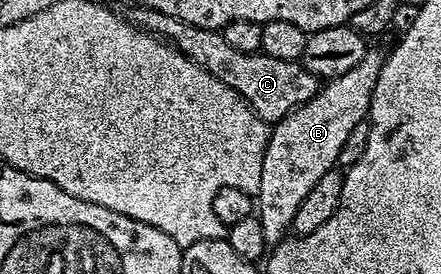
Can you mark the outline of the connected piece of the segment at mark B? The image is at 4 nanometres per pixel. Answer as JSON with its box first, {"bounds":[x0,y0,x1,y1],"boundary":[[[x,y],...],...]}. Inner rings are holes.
{"bounds":[257,49,384,248],"boundary":[[[368,49],[357,68],[349,68],[349,72],[345,72],[345,76],[340,78],[324,81],[313,100],[301,104],[270,127],[267,147],[261,160],[261,188],[257,195],[257,216],[261,220],[261,229],[268,247],[274,248],[288,237],[295,225],[297,208],[301,208],[301,200],[305,200],[307,193],[313,189],[313,184],[317,184],[317,180],[321,180],[325,172],[336,169],[341,148],[345,148],[345,140],[349,140],[353,128],[357,128],[357,124],[364,122],[370,115],[373,88],[377,88],[377,76],[381,76],[384,61],[384,51]]]}

